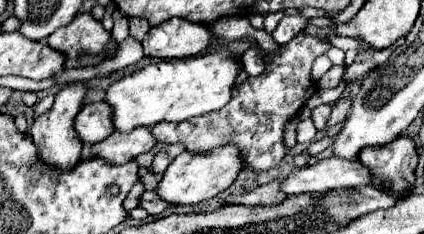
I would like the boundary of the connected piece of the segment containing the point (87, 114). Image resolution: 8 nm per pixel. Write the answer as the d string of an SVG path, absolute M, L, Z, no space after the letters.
M103 102L85 104L75 116L75 132L83 144L95 144L111 134L111 120L107 120L107 106Z

